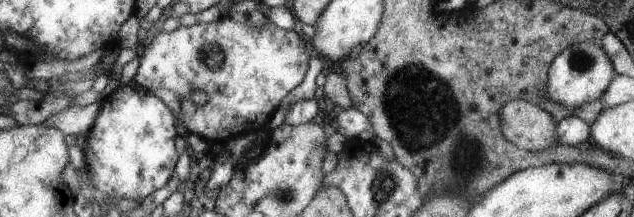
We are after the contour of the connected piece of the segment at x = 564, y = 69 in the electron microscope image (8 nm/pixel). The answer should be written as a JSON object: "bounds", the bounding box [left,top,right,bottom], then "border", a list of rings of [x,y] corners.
{"bounds":[547,40,615,107],"border":[[[599,40],[583,41],[563,49],[548,68],[547,96],[549,100],[568,107],[597,100],[615,78],[613,63]]]}

